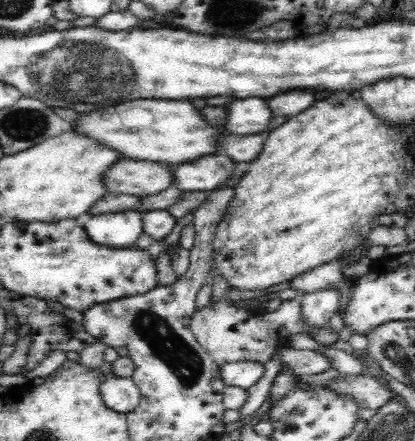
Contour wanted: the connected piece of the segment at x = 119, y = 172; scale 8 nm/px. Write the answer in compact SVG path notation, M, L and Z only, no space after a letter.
M120 159L104 176L109 194L144 197L172 187L176 176L164 164L139 159Z

